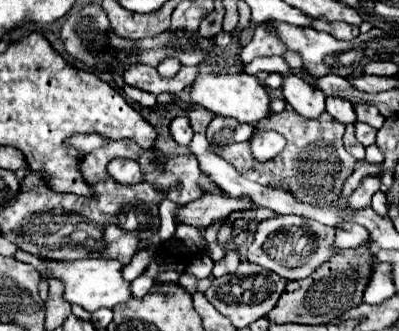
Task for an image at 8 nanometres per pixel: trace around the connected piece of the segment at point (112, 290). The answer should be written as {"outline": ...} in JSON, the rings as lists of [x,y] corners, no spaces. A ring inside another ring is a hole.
{"outline":[[[43,259],[43,263],[49,269],[49,277],[59,279],[63,283],[63,287],[65,287],[63,289],[63,299],[73,303],[73,305],[81,305],[89,313],[93,313],[93,311],[97,311],[101,307],[113,309],[115,305],[127,303],[131,299],[129,283],[121,275],[123,265],[119,261],[111,261],[111,259],[83,259],[83,261],[51,261],[51,259]]]}

